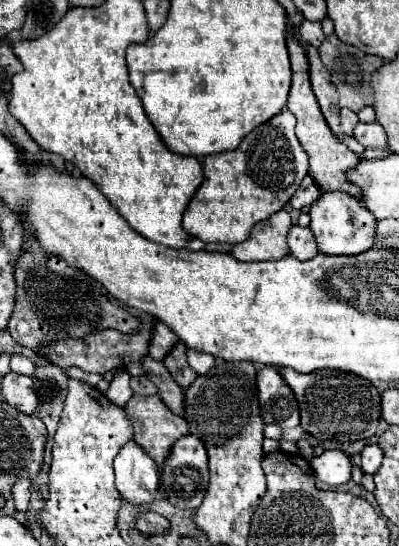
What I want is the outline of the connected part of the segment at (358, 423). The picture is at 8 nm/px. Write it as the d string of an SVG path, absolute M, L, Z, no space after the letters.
M281 367L281 375L297 395L301 411L301 427L313 439L359 441L359 439L371 439L377 433L377 425L381 419L381 395L363 377L333 369L301 375L287 367Z

